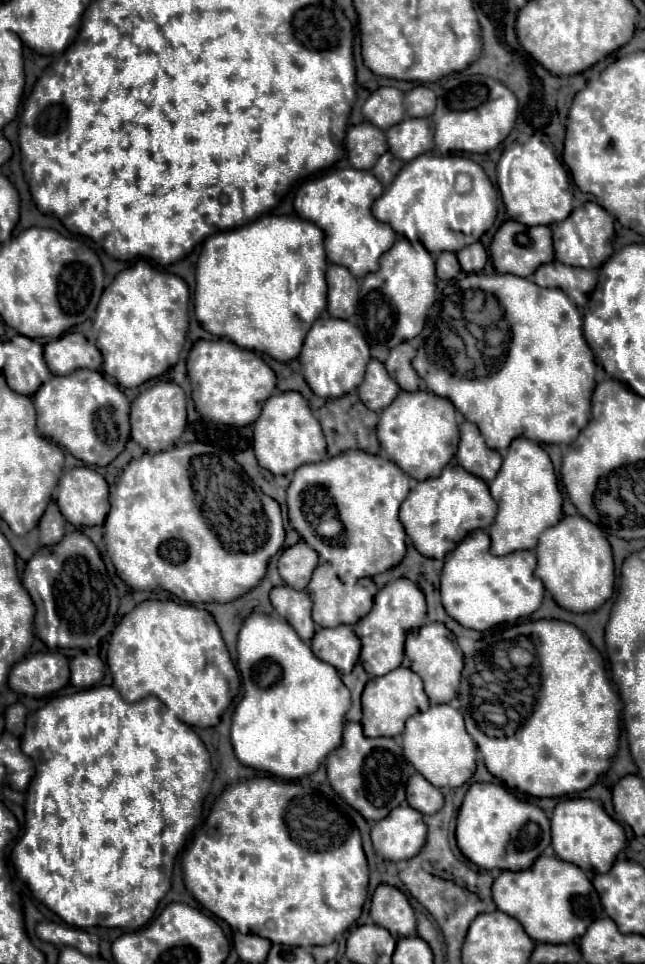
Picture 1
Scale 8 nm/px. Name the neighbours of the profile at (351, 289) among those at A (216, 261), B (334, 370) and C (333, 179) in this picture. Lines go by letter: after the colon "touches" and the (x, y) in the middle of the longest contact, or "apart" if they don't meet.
A: touches (327, 288)
B: touches (337, 317)
C: touches (345, 268)

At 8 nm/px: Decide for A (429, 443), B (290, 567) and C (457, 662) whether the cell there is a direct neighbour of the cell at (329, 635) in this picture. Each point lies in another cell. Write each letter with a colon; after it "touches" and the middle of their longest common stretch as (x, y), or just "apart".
A: apart
B: apart
C: apart

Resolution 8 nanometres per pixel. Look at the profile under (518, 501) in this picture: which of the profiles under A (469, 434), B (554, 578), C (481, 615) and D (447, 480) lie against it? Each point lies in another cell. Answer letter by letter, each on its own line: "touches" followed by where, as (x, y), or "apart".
A: touches (498, 470)
B: touches (545, 529)
C: touches (504, 554)
D: touches (494, 501)

